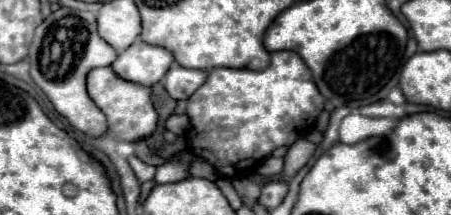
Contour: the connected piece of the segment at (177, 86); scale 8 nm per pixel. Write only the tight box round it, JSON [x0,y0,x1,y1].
[165,63,207,101]

